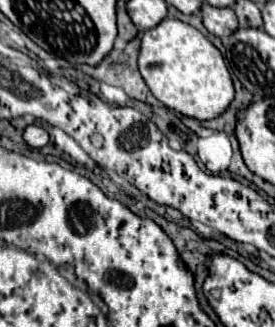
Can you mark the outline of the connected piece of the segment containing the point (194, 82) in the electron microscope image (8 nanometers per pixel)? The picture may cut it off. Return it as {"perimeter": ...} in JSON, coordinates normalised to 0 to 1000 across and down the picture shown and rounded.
{"perimeter":[[[600,52],[578,76],[520,101],[505,223],[593,321],[716,370],[804,352],[855,291],[840,229],[796,150],[731,95],[636,52]]]}

